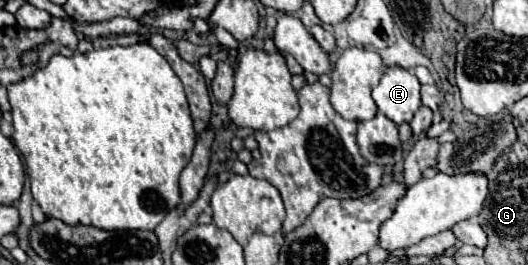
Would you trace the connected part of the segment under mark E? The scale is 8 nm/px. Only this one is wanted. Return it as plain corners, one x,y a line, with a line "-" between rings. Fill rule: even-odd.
399,66
385,68
381,82
373,88
373,100
395,124
409,122
421,106
419,80
411,70

